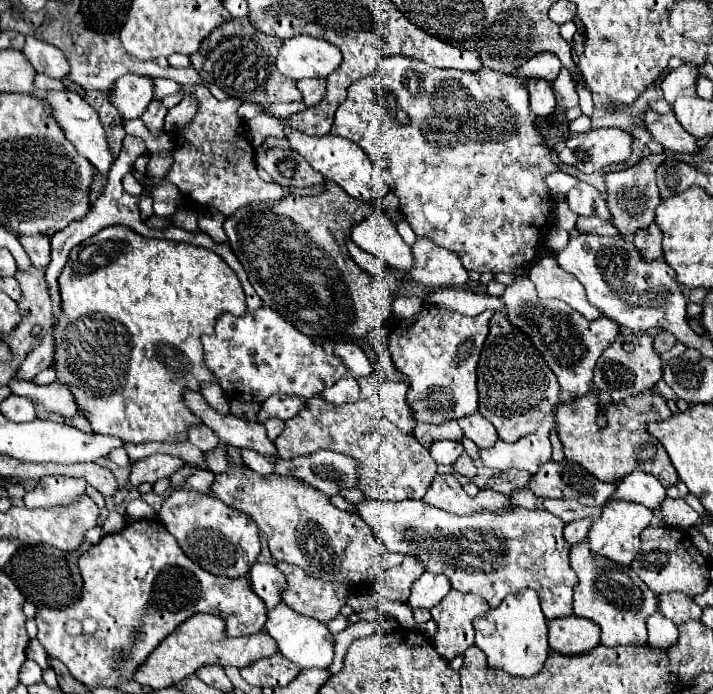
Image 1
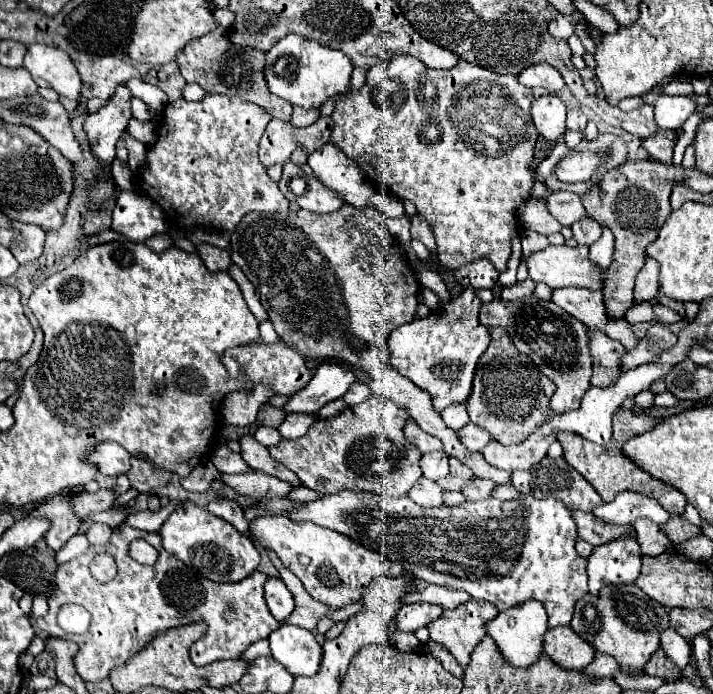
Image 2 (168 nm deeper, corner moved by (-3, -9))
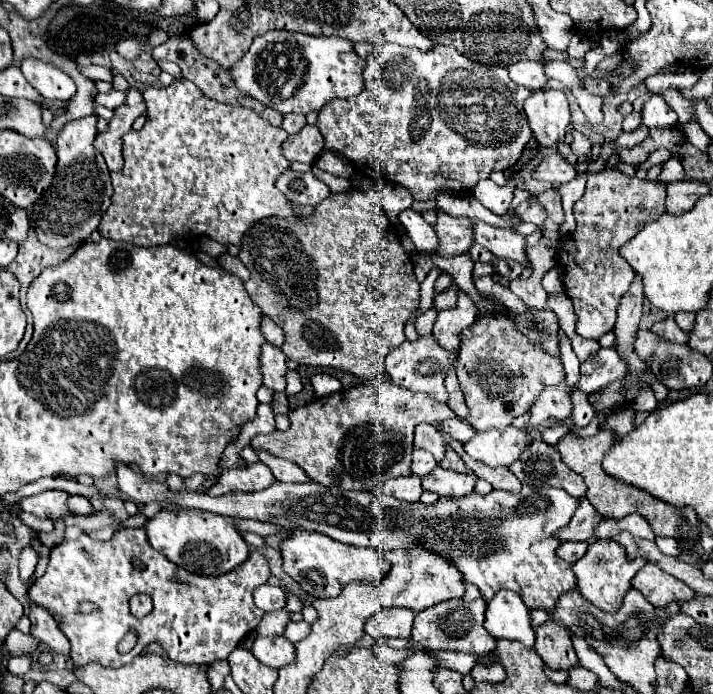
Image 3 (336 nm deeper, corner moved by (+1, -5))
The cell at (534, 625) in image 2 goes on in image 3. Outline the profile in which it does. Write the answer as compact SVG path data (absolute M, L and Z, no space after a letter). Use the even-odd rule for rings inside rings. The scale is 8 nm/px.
M501 590L497 596L493 596L493 600L487 602L485 630L489 630L491 636L523 642L527 648L533 648L535 644L529 608L523 604L517 592Z

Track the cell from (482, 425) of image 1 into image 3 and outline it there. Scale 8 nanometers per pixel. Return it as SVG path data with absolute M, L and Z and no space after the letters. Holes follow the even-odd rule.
M459 418L441 422L441 432L449 434L451 438L455 438L455 440L459 440L459 442L467 442L469 438L475 436L475 430L469 428L469 424L463 422L463 420L459 420Z

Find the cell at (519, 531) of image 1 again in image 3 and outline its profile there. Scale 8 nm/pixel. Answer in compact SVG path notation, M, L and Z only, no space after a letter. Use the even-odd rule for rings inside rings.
M117 464L117 480L119 480L119 490L129 496L135 504L147 504L147 502L157 502L163 510L173 506L185 508L185 510L207 510L219 516L227 518L253 518L261 522L271 522L281 528L293 530L311 530L311 532L321 532L329 536L331 540L351 544L351 546L371 546L377 550L397 550L397 548L409 548L409 544L425 544L427 548L433 548L435 552L441 552L447 556L463 574L465 582L477 584L483 600L491 600L497 590L513 590L521 594L525 606L529 610L545 610L553 612L557 598L563 592L569 592L575 588L575 574L571 566L565 560L559 560L555 554L555 548L559 542L551 538L561 526L569 524L571 516L577 510L579 498L569 496L561 488L533 488L533 486L523 486L519 494L503 492L503 490L493 490L487 496L481 496L477 492L471 492L461 498L439 498L435 504L427 506L421 502L401 502L393 496L373 496L369 492L355 492L355 490L343 490L335 486L321 486L317 482L307 482L307 484L285 484L285 482L275 482L269 488L261 492L227 492L223 496L209 496L203 492L187 492L187 490L171 490L165 482L155 482L151 478L145 478L143 474L133 472L125 464Z

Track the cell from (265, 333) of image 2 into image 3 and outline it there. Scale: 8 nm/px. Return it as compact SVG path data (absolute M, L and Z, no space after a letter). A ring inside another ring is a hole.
M269 342L263 346L261 354L261 368L263 368L263 384L273 390L285 390L285 354L271 346Z

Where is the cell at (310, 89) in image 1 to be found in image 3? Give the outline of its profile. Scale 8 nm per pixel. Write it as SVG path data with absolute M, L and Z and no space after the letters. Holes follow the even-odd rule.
M287 114L283 118L283 124L281 124L281 128L287 134L297 134L303 126L305 126L305 116L301 116L301 114Z

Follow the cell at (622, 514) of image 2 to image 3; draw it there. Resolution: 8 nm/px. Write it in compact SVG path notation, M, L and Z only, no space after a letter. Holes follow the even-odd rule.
M581 498L581 504L577 508L577 512L573 514L573 520L561 528L561 532L557 532L557 540L561 542L585 542L593 536L593 528L597 526L597 522L603 520L593 506L589 504L587 498Z

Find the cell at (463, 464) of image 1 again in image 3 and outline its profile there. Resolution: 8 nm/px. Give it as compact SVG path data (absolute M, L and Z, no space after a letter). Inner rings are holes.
M447 448L445 458L441 460L441 466L443 468L451 468L451 470L457 470L457 472L471 472L465 462L461 460L461 456L453 450L453 448Z

